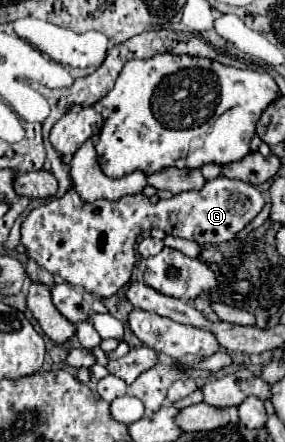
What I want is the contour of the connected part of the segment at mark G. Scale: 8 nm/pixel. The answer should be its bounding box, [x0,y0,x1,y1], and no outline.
[21,176,263,298]

